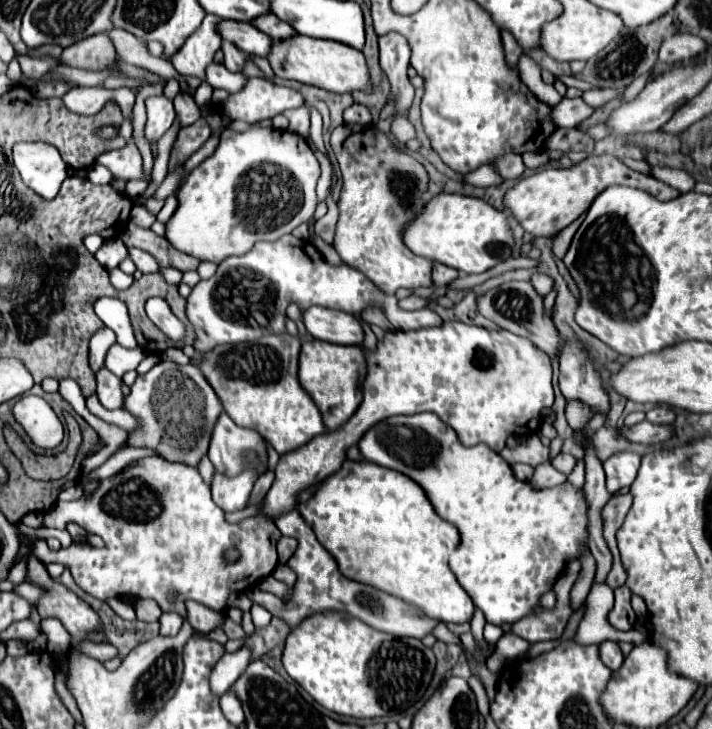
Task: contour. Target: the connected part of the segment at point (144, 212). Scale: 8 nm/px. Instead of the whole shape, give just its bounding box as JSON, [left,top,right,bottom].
[130,205,156,229]

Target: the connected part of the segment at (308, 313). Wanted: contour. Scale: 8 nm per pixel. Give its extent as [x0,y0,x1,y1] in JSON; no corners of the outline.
[302,305,362,345]

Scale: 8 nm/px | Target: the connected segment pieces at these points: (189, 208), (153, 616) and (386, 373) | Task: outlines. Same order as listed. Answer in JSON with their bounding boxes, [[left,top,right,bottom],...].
[[166,127,320,263],[134,599,162,621],[260,323,554,521]]

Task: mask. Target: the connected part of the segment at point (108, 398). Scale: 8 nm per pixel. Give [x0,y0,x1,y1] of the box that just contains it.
[96,369,122,409]

